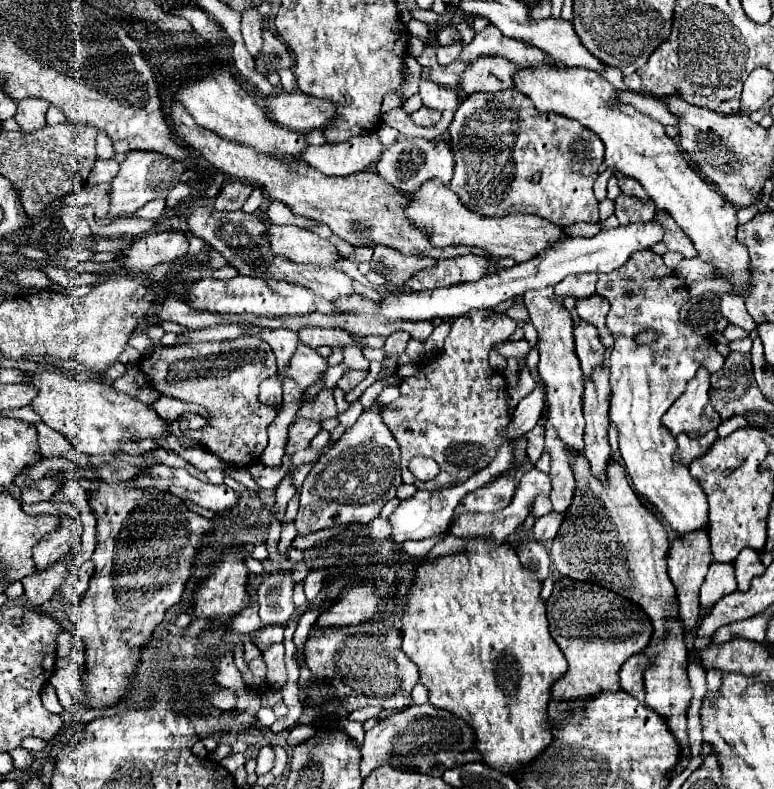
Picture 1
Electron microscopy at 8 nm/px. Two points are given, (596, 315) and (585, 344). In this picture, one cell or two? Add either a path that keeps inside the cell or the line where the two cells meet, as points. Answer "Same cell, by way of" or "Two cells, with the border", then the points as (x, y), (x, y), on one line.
Two cells, with the border (579, 319), (588, 321), (589, 323), (592, 323), (595, 327), (597, 327), (597, 333), (599, 333), (600, 342), (608, 350)

